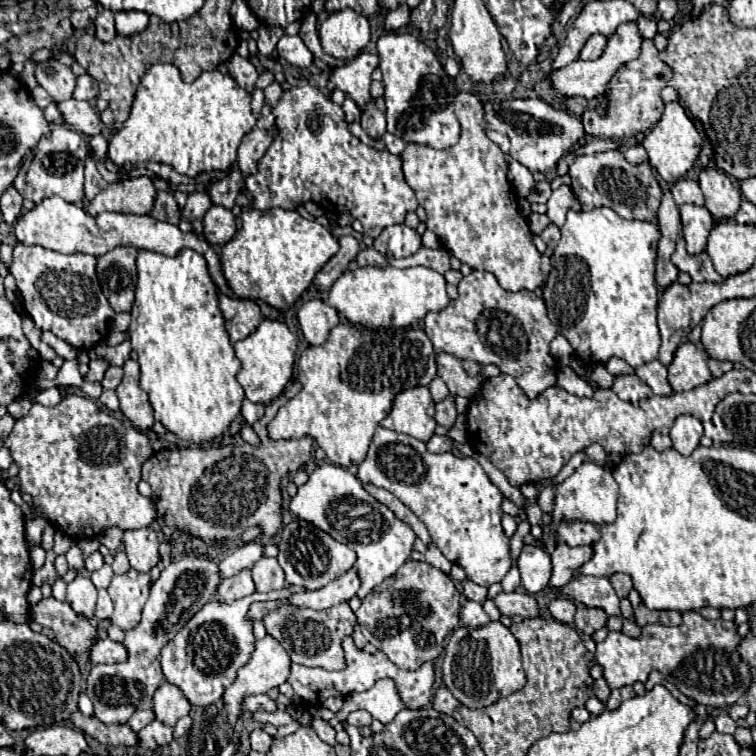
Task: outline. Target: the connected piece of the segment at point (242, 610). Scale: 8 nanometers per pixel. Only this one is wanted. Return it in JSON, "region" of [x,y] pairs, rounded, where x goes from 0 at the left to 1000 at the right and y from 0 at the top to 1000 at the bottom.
{"region":[[[377,775],[358,786],[332,786],[308,799],[292,799],[287,794],[271,799],[242,833],[213,860],[213,884],[221,902],[231,905],[242,921],[258,934],[276,934],[292,926],[300,907],[308,905],[313,886],[332,870],[335,862],[335,825],[327,820],[327,807],[340,794],[358,794],[377,786],[396,783],[393,775]]]}

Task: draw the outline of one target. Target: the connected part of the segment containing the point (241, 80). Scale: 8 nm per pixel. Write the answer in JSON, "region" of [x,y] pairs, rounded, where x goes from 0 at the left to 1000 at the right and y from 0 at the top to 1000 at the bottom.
{"region":[[[308,71],[306,79],[300,82],[300,90],[303,90],[303,98],[308,101],[308,106],[311,106],[321,119],[335,122],[335,111],[337,111],[337,106],[340,106],[343,95],[337,93],[337,87],[335,87],[329,79],[319,77],[316,71]]]}

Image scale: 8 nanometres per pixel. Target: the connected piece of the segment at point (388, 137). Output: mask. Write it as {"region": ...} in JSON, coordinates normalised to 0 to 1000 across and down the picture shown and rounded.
{"region":[[[512,175],[504,185],[507,185],[509,196],[512,196],[517,204],[530,204],[530,201],[533,201],[533,196],[538,193],[538,188],[536,188],[536,185],[530,185],[530,183],[525,183],[525,180],[515,177],[515,175]]]}

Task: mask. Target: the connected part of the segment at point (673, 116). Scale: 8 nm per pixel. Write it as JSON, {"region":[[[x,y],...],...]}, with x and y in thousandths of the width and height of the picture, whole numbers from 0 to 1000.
{"region":[[[888,135],[880,140],[874,159],[856,175],[851,193],[858,204],[861,222],[866,222],[880,241],[890,243],[890,241],[896,241],[896,235],[906,233],[914,225],[914,220],[919,217],[919,212],[925,206],[925,196],[927,196],[927,183],[925,183],[925,175],[919,172],[919,164],[901,143],[901,138]]]}

